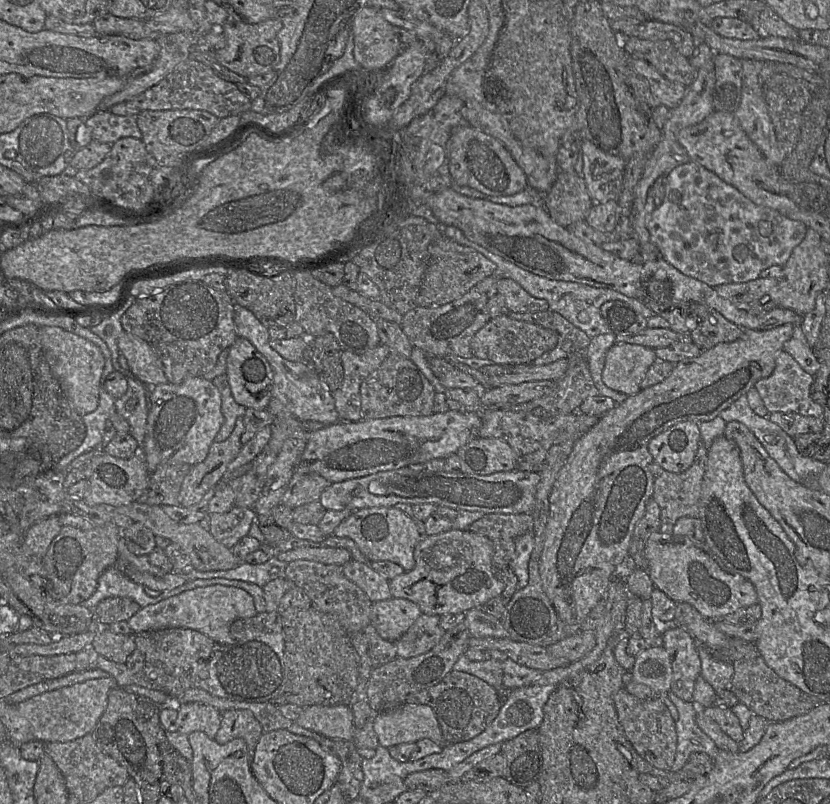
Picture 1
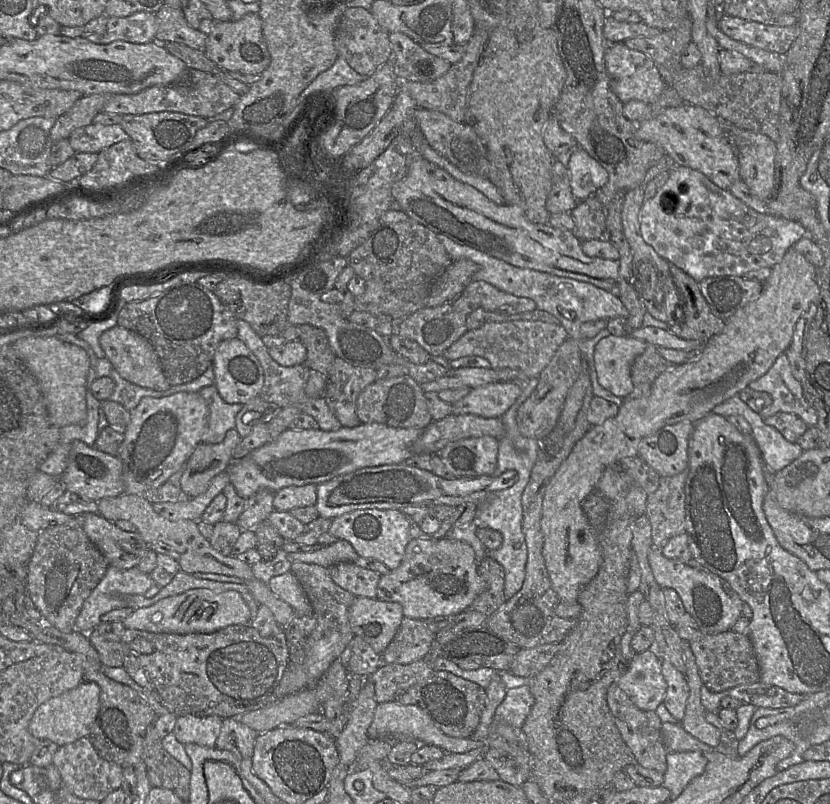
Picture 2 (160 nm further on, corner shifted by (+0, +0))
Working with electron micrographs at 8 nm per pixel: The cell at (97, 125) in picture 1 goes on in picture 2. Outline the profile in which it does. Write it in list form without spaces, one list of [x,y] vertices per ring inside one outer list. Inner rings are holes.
[[[91,123],[74,130],[68,139],[76,153],[99,153],[115,143],[130,139],[130,137],[120,124],[102,125]]]

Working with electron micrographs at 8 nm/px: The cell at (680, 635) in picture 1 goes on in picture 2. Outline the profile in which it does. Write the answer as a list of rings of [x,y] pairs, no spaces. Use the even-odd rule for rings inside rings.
[[[661,658],[662,674],[667,683],[667,691],[663,704],[669,713],[681,723],[685,715],[686,703],[689,696],[689,686],[686,677],[678,671],[667,659]]]

